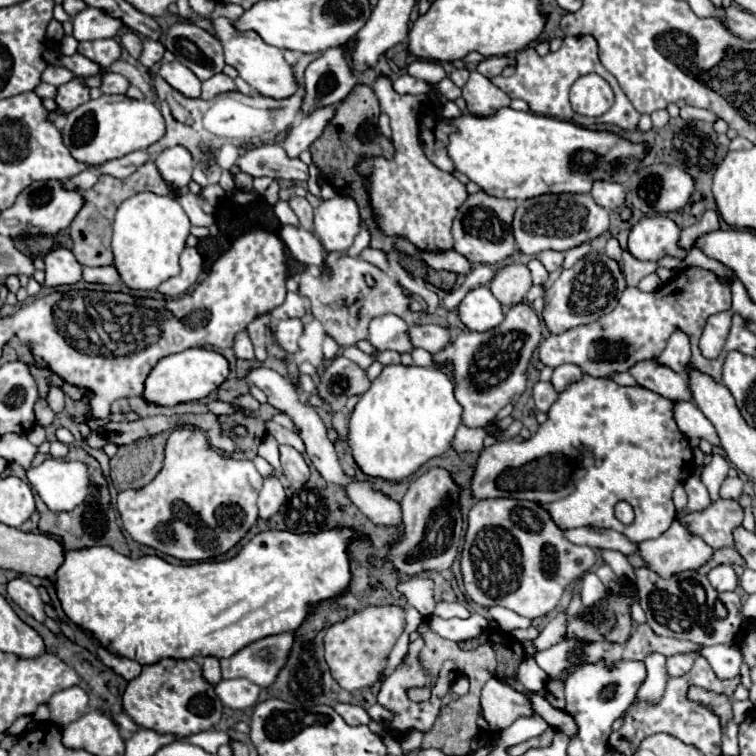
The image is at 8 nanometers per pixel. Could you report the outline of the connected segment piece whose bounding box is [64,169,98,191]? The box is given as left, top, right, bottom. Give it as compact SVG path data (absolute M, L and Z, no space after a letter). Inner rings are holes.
M88 169L88 171L82 171L80 175L76 175L76 177L68 179L68 181L64 183L64 187L80 187L82 191L86 191L86 189L90 189L90 187L92 187L96 181L98 181L96 171Z

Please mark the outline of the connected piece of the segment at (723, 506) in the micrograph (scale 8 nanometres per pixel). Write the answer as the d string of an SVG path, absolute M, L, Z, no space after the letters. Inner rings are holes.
M718 499L712 501L702 511L692 511L680 515L678 521L688 527L692 535L704 539L712 549L734 547L734 529L742 525L744 507L738 499Z

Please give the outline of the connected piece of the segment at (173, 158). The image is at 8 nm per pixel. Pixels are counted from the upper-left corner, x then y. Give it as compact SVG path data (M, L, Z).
M182 146L164 149L156 159L156 167L172 191L188 185L192 179L192 155Z

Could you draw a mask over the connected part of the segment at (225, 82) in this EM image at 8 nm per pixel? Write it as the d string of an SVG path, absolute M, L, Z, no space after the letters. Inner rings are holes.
M216 73L214 77L202 81L202 95L200 97L202 99L212 99L218 93L228 93L228 91L234 91L234 89L236 89L236 85L228 75Z

